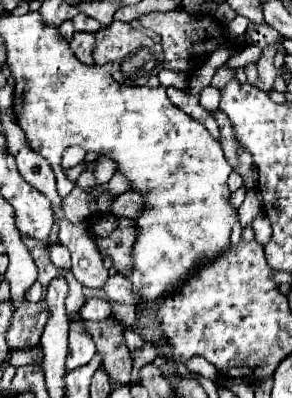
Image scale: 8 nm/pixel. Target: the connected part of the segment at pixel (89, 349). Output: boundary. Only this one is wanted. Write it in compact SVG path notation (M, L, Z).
M82 318L70 320L70 348L66 358L68 370L88 364L94 354L96 354L96 346L90 334L86 332L86 322Z

